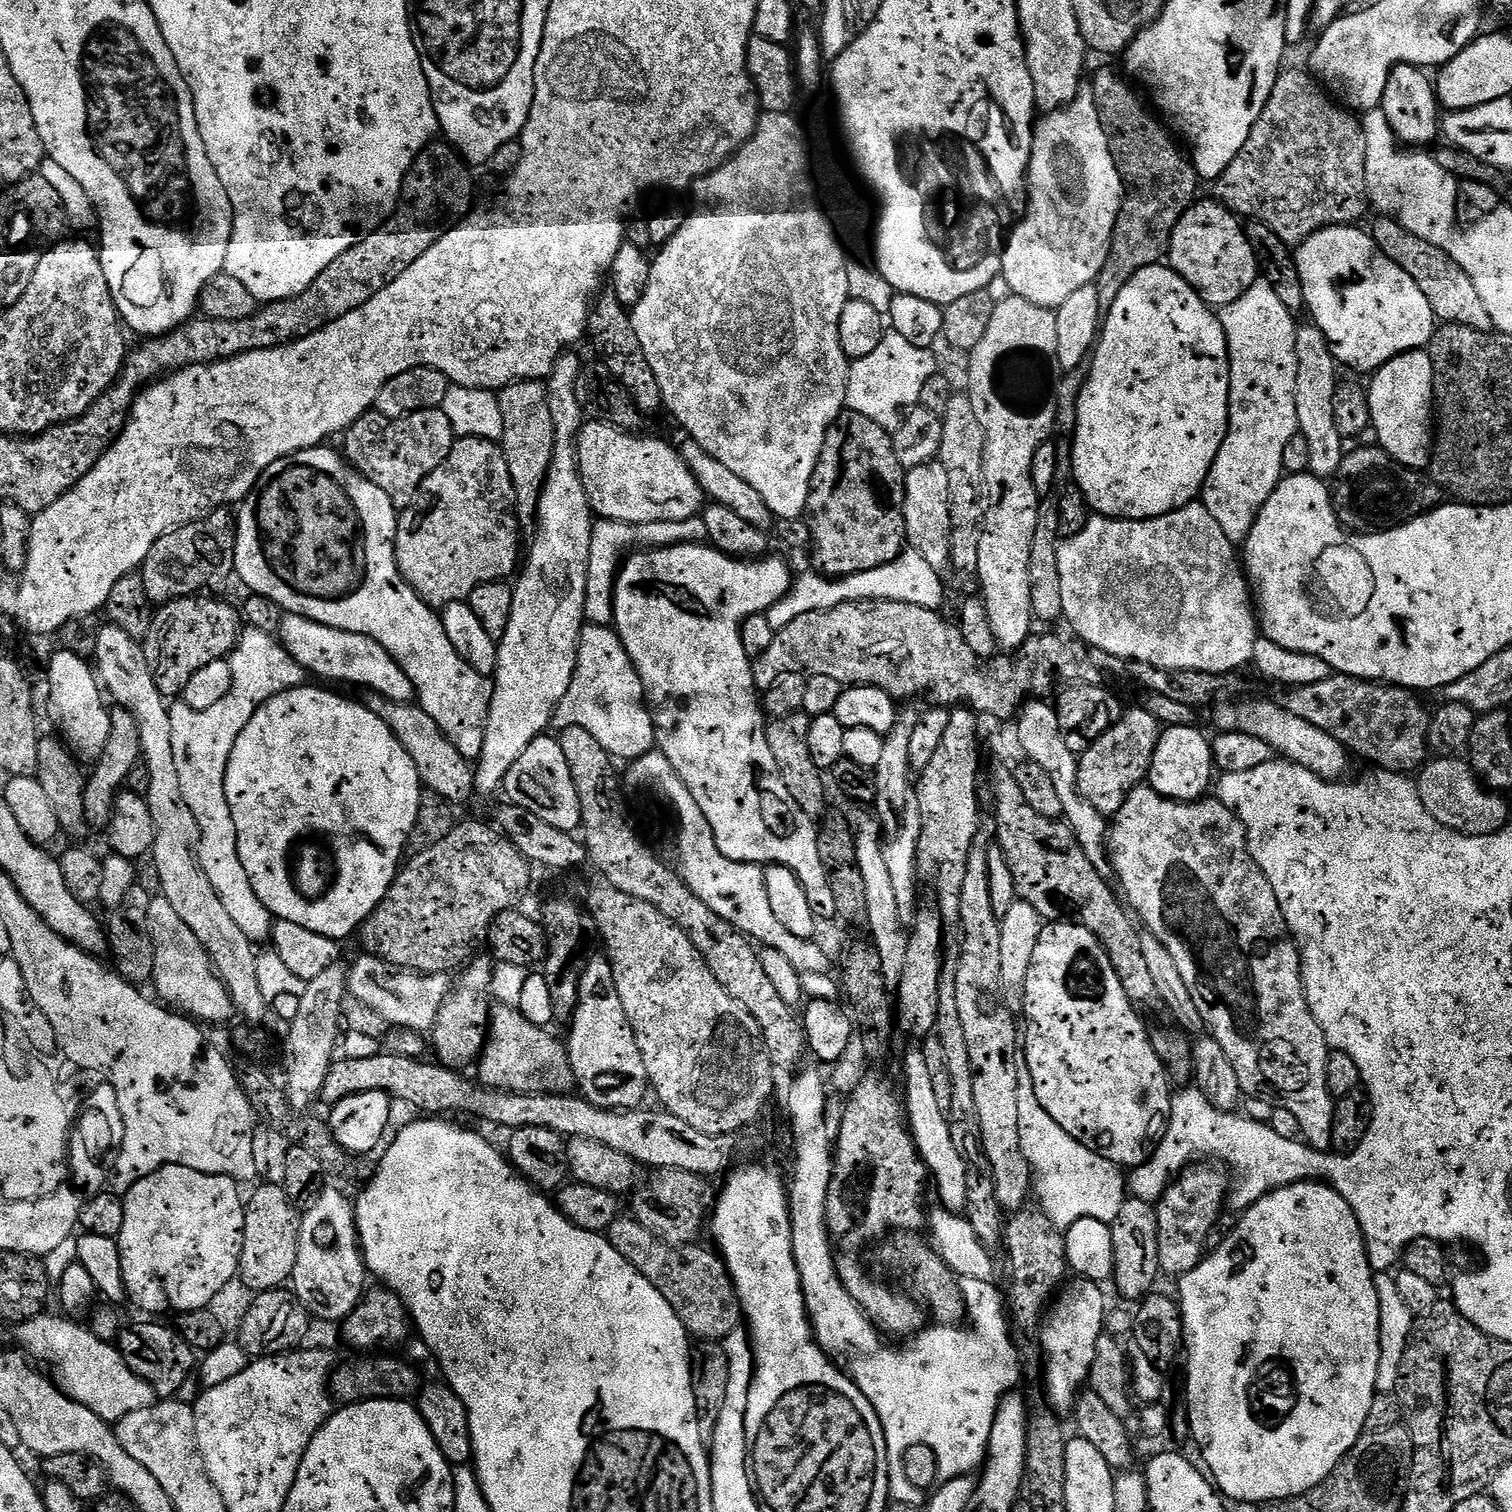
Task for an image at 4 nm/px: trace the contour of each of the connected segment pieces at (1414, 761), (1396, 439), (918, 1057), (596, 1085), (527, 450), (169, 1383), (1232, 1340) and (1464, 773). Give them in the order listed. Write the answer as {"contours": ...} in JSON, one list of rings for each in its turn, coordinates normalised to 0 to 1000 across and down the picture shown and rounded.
{"contours":[[[[879,446],[874,451],[858,452],[851,458],[852,461],[849,461],[848,465],[853,472],[858,472],[866,480],[877,483],[880,488],[885,488],[885,491],[892,494],[892,498],[897,497],[911,509],[934,512],[945,502],[946,468],[937,461],[938,460],[935,456],[897,447]]],[[[937,231],[936,233],[929,233],[927,235],[923,235],[919,239],[915,241],[913,243],[911,243],[907,251],[907,255],[904,255],[903,259],[905,261],[906,274],[907,274],[906,283],[908,286],[910,285],[909,293],[915,296],[916,300],[917,300],[920,304],[925,305],[927,308],[936,310],[937,311],[944,310],[947,306],[947,292],[948,290],[948,245],[947,244],[947,240],[946,239],[944,232]]],[[[610,695],[601,696],[598,698],[597,727],[599,732],[601,745],[603,747],[606,760],[608,761],[608,765],[614,774],[618,786],[619,783],[619,788],[622,790],[621,796],[628,802],[637,802],[640,790],[640,769],[636,766],[636,763],[634,763],[631,753],[628,753],[627,736],[623,731],[620,731],[618,713],[615,713],[615,705],[612,704]]],[[[394,631],[390,634],[385,644],[382,660],[384,665],[377,675],[378,686],[374,688],[374,695],[380,716],[384,716],[383,724],[396,733],[415,734],[424,732],[427,729],[426,724],[430,722],[427,705],[419,681],[414,673],[414,668],[411,668],[409,649],[406,649],[401,632]]],[[[341,251],[330,257],[329,261],[332,269],[332,290],[329,293],[335,300],[335,308],[337,308],[337,319],[340,319],[341,340],[344,343],[345,350],[349,351],[353,349],[354,336],[357,334],[357,327],[362,317],[364,306],[366,303],[366,278],[364,276],[362,255],[360,251]]],[[[87,876],[80,878],[78,891],[81,898],[95,913],[99,914],[104,923],[114,925],[128,909],[131,902],[130,895],[119,884],[116,878],[108,876]]],[[[860,780],[857,783],[851,783],[849,786],[844,786],[841,788],[837,789],[832,796],[827,796],[818,807],[820,808],[818,808],[817,813],[816,813],[802,828],[801,826],[801,827],[796,831],[794,836],[790,837],[786,842],[780,845],[779,847],[779,849],[780,849],[779,862],[780,868],[783,872],[783,892],[784,892],[784,897],[786,894],[786,929],[784,929],[784,933],[787,942],[788,952],[789,953],[791,952],[792,954],[796,957],[796,966],[799,968],[798,971],[804,984],[806,984],[813,993],[814,993],[814,991],[821,992],[823,995],[835,996],[837,995],[841,995],[843,992],[850,992],[854,989],[864,988],[866,985],[869,985],[869,983],[872,983],[872,980],[876,979],[882,972],[882,970],[885,970],[885,967],[888,967],[888,964],[896,956],[898,954],[898,951],[905,944],[906,930],[909,927],[909,925],[911,922],[911,901],[914,898],[914,890],[913,890],[913,861],[911,860],[911,853],[910,853],[910,844],[909,843],[907,836],[905,833],[905,825],[902,823],[902,816],[899,812],[899,808],[893,795],[888,791],[885,786],[881,786],[880,784],[875,782]]],[[[947,501],[938,509],[936,514],[937,522],[940,528],[940,533],[962,550],[970,553],[987,553],[993,550],[998,544],[997,532],[991,523],[982,521],[979,515],[970,502],[958,503],[960,501]]]]}

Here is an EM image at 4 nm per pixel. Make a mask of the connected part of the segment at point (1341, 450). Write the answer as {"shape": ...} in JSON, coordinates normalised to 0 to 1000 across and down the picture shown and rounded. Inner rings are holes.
{"shape":[[[860,214],[857,218],[856,229],[858,234],[858,253],[857,253],[857,271],[858,271],[858,286],[866,294],[865,312],[874,316],[883,315],[885,308],[890,301],[890,289],[885,284],[882,276],[882,261],[885,256],[884,245],[885,241],[878,224],[871,214]]]}

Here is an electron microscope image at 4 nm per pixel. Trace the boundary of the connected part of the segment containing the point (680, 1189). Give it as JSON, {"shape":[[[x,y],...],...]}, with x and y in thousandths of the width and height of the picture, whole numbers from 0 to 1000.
{"shape":[[[438,772],[431,776],[431,778],[417,789],[417,804],[427,813],[444,823],[456,823],[462,821],[463,814],[466,814],[470,804],[470,791],[466,778],[454,774]]]}

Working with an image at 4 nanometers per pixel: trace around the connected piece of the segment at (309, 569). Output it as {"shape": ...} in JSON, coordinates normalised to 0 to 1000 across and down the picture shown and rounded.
{"shape":[[[212,295],[203,296],[181,306],[181,308],[179,308],[172,314],[171,319],[167,323],[167,326],[158,334],[156,341],[156,375],[155,378],[157,384],[159,381],[159,385],[164,388],[165,392],[179,396],[179,398],[181,398],[191,407],[205,409],[213,414],[229,417],[231,419],[239,419],[253,427],[265,438],[266,443],[271,448],[274,462],[278,468],[282,470],[282,472],[284,472],[284,475],[287,475],[287,478],[290,478],[290,480],[295,485],[295,488],[298,488],[298,491],[300,491],[300,493],[303,493],[304,498],[310,503],[314,504],[317,503],[317,497],[320,495],[320,481],[323,479],[325,452],[323,448],[313,443],[313,440],[311,440],[311,438],[308,438],[308,435],[306,435],[306,433],[303,433],[300,430],[300,425],[298,425],[298,422],[295,422],[295,417],[292,414],[291,407],[284,402],[279,395],[265,382],[262,374],[263,343],[263,337],[258,332],[255,326],[250,324],[250,321],[247,321],[247,319],[245,319],[241,315],[238,314],[226,300],[219,299]]]}

